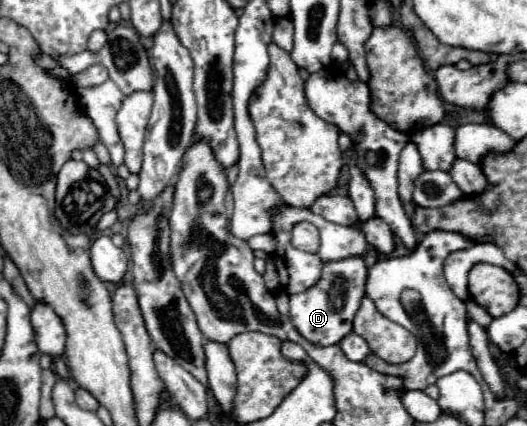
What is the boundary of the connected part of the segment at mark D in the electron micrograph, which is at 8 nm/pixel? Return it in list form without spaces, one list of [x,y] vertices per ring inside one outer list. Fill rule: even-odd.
[[[349,256],[337,262],[325,262],[319,280],[311,288],[289,296],[289,314],[293,326],[299,330],[299,334],[303,334],[317,346],[339,344],[341,338],[351,332],[353,316],[365,296],[365,282],[367,264],[363,256]]]

